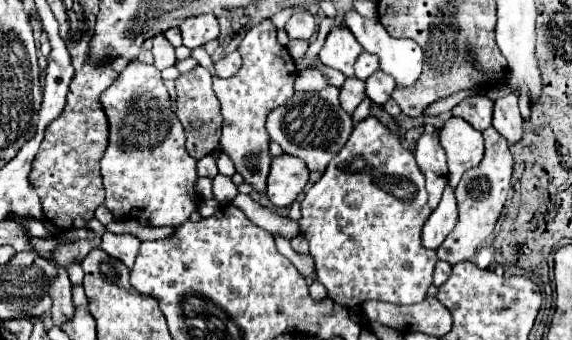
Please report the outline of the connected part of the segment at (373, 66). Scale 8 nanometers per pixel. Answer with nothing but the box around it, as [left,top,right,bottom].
[355,53,379,81]

